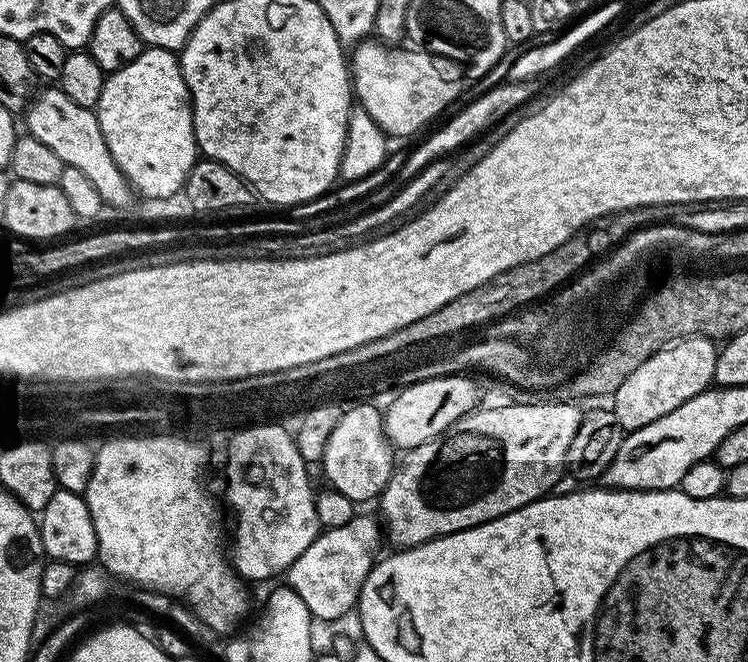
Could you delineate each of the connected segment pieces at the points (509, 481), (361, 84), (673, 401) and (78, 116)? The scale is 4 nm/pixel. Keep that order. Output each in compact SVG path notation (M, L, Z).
M551 402L552 404L500 404L497 408L480 408L468 413L462 417L460 421L449 431L443 432L441 436L436 436L430 442L426 442L417 448L407 449L403 453L404 456L399 457L398 463L393 467L392 477L383 492L378 497L378 505L380 504L379 515L381 517L388 516L388 524L386 520L386 536L396 543L397 549L414 548L418 544L424 544L427 540L437 540L439 536L449 536L455 532L461 532L467 528L473 528L479 524L490 522L494 518L502 518L502 514L510 514L514 510L518 510L522 506L526 506L530 502L547 496L553 491L552 488L560 480L560 475L565 475L566 465L568 462L568 451L570 450L570 442L574 442L574 434L578 432L578 426L582 419L582 412L575 403L572 402Z
M365 38L350 52L350 75L355 99L389 138L412 136L419 128L426 127L436 116L435 110L428 108L428 100L434 99L436 92L444 108L450 107L456 96L456 84L446 73L440 72L436 65L439 64L437 57L412 46L404 47Z
M683 336L670 344L658 349L622 386L618 386L610 407L616 413L618 422L626 430L641 428L662 414L670 414L682 402L694 398L699 392L704 392L714 381L714 366L716 365L717 345L707 336Z
M48 86L45 92L37 91L33 95L27 109L28 116L27 135L38 138L45 146L50 146L58 158L67 167L82 170L90 183L102 194L105 205L111 208L124 208L134 197L134 189L127 178L118 170L110 150L104 145L102 126L98 122L95 111L90 108L78 106L78 102L70 102L66 94L59 87Z

